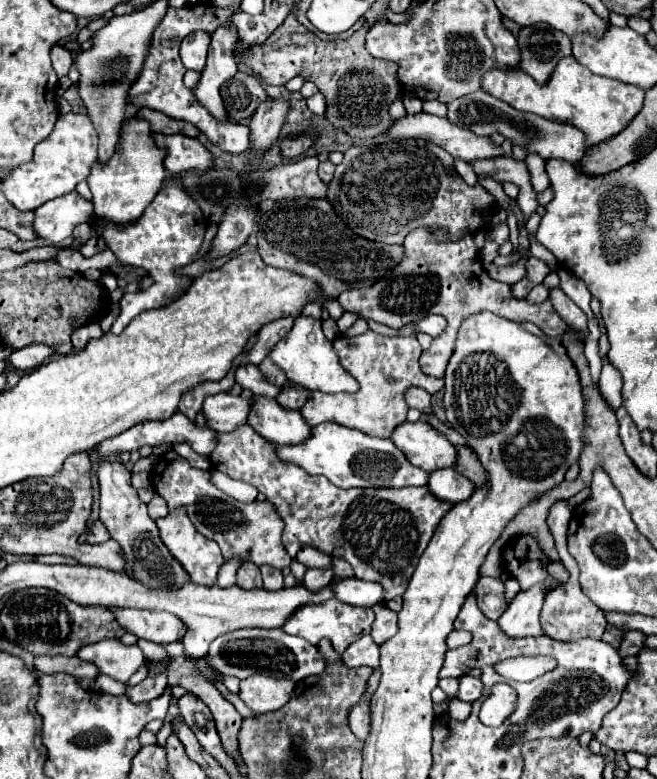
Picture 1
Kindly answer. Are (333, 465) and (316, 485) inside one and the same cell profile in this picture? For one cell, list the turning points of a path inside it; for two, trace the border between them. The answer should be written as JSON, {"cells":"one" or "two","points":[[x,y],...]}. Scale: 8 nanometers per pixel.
{"cells":"two","points":[[284,463],[294,464],[294,467],[302,468],[302,471],[313,476],[324,476],[330,480],[330,483],[335,484],[339,488],[367,487]]}

